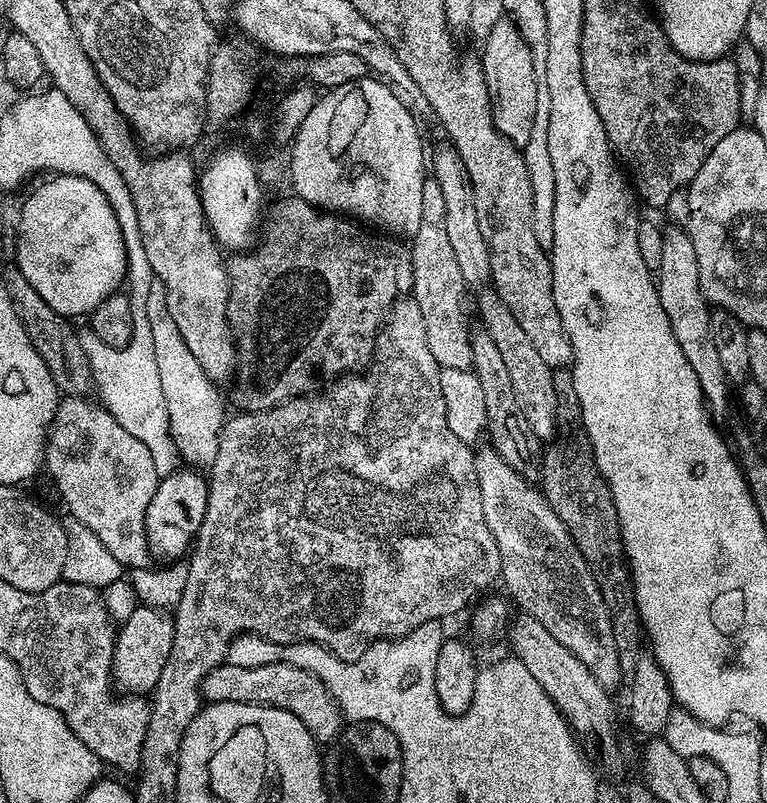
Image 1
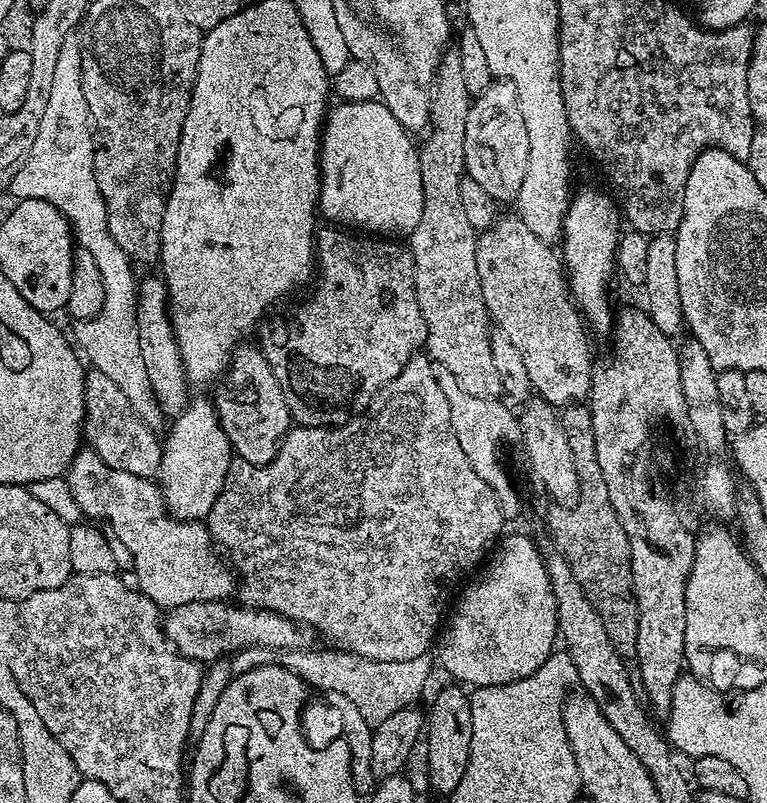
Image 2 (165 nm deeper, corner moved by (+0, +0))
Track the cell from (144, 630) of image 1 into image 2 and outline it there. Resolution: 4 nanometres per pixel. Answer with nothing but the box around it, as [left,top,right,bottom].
[163,600,313,662]

